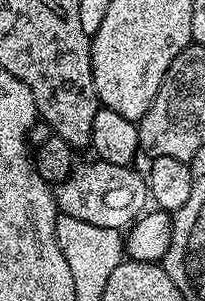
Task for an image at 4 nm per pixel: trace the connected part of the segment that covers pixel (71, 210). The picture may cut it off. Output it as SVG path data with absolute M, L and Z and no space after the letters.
M93 162L83 167L75 166L69 177L53 188L59 212L68 217L76 217L78 221L88 221L90 225L104 225L104 229L122 231L129 228L148 207L148 188L143 172L134 171L133 166Z

